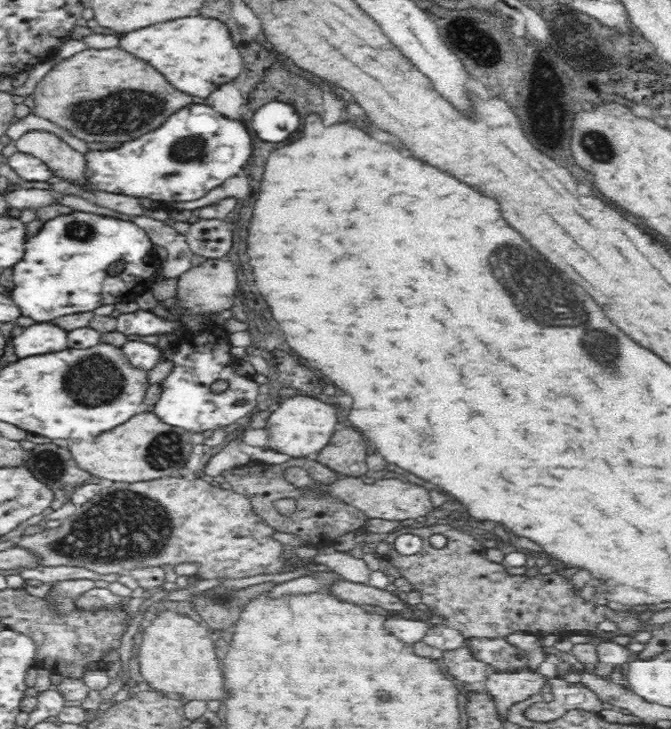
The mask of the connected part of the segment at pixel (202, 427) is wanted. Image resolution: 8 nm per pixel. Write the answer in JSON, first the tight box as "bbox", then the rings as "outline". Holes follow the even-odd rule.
{"bbox":[118,310,258,433],"outline":[[[136,310],[132,314],[118,316],[118,332],[122,334],[138,334],[145,337],[175,336],[168,348],[159,348],[159,362],[170,361],[174,363],[168,376],[159,382],[160,396],[153,404],[152,412],[164,425],[184,428],[188,433],[203,433],[205,430],[218,430],[222,426],[229,427],[236,424],[240,418],[250,416],[253,408],[258,404],[258,383],[254,378],[239,376],[236,374],[236,366],[239,361],[231,355],[233,346],[229,340],[229,333],[222,326],[211,323],[207,329],[194,334],[188,331],[184,324],[178,320],[168,320],[162,316],[156,316],[148,310]],[[212,336],[214,342],[208,344],[196,344],[194,338],[206,338]],[[216,380],[228,382],[228,388],[224,392],[212,392],[210,386]]]}

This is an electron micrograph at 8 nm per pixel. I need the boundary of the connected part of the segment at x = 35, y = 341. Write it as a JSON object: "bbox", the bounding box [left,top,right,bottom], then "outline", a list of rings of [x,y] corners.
{"bbox":[14,324,66,358],"outline":[[[32,324],[22,330],[18,338],[14,338],[14,352],[18,358],[34,356],[34,354],[48,354],[56,350],[66,350],[66,330],[52,326],[52,324]]]}

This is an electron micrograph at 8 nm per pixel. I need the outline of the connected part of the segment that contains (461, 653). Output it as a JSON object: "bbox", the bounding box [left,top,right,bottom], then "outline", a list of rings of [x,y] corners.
{"bbox":[443,646,491,681],"outline":[[[464,646],[444,651],[443,658],[449,674],[459,681],[483,681],[491,671],[487,664],[474,660],[470,651]]]}

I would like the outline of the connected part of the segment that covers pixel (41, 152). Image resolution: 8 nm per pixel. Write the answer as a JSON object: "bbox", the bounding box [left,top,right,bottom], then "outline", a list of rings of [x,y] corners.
{"bbox":[15,130,87,191],"outline":[[[42,130],[28,131],[20,137],[15,146],[18,151],[31,154],[47,163],[54,176],[80,184],[87,191],[83,182],[83,154],[70,147],[57,135]]]}

